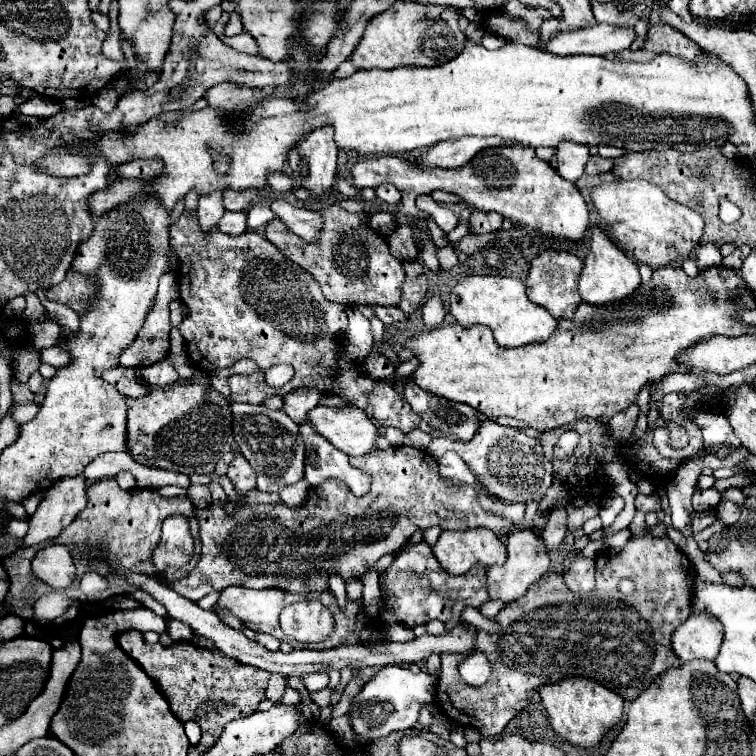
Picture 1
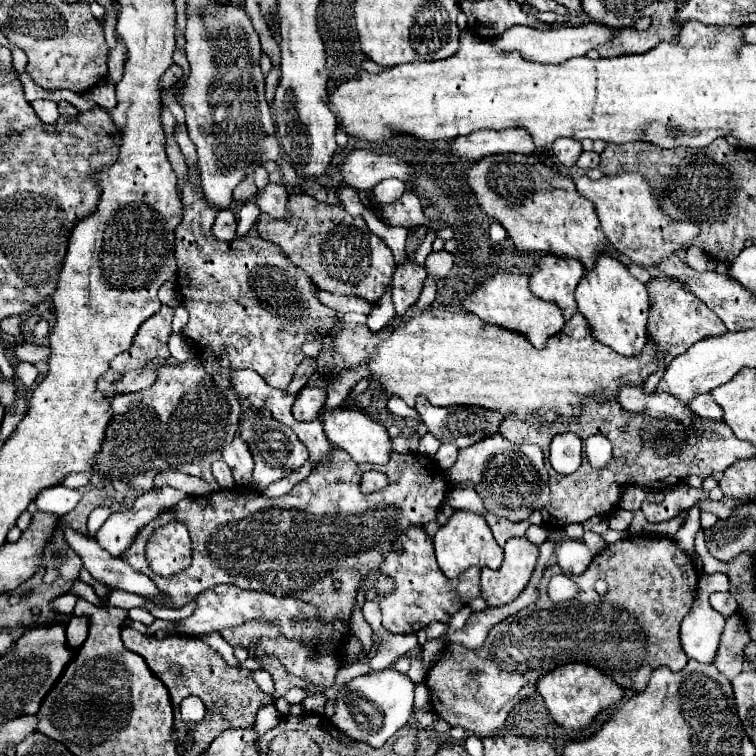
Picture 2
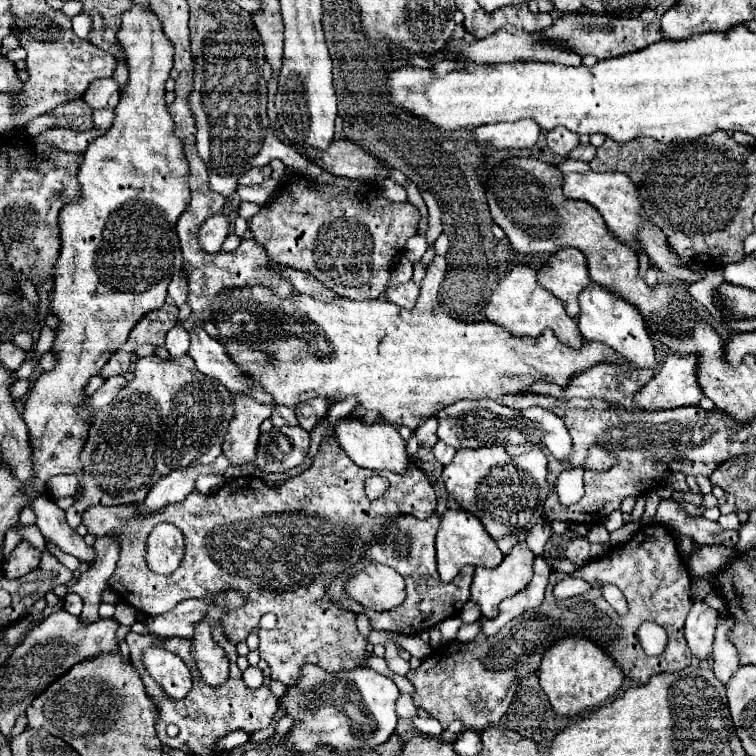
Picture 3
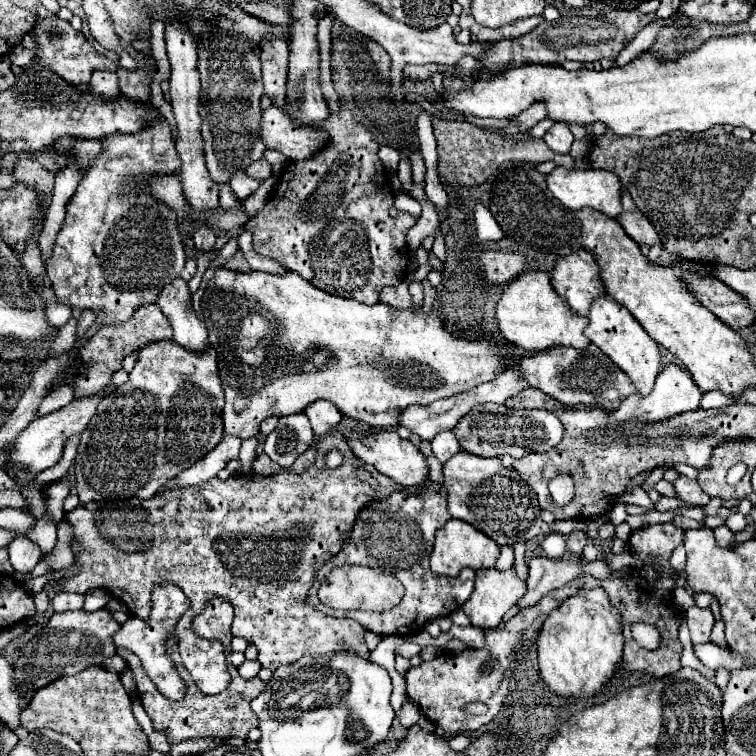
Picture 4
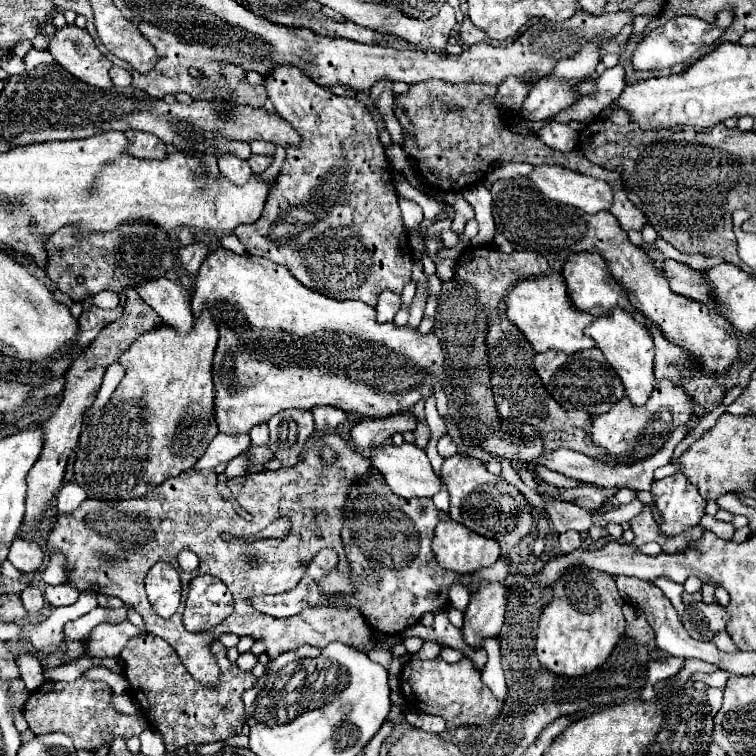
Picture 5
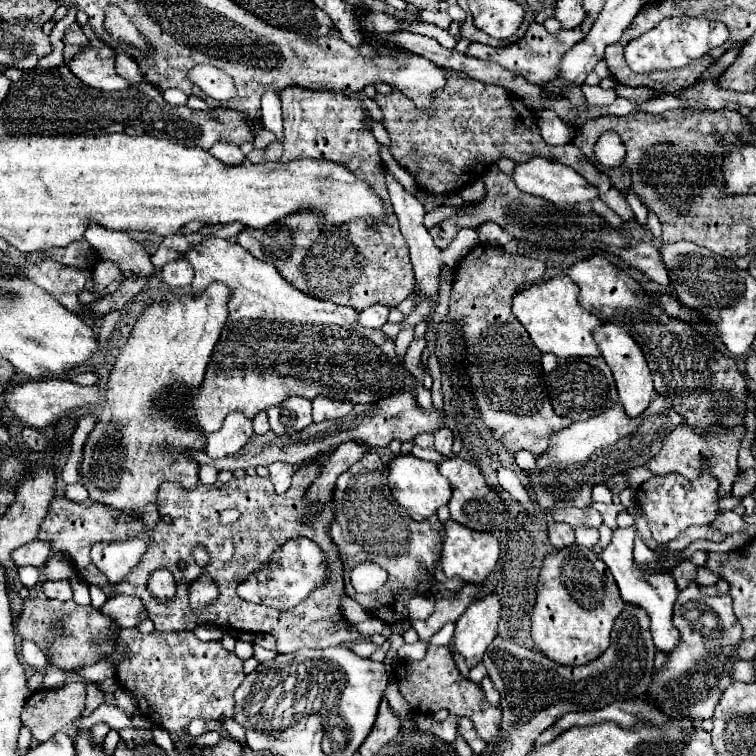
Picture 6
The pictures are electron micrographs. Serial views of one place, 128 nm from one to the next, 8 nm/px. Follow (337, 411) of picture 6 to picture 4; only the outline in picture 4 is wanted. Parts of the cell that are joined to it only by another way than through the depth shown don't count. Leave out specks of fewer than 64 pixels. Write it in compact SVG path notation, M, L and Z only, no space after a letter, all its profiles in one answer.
M314 400L308 404L304 414L310 418L310 426L316 436L324 436L334 430L341 420L340 412L336 412L334 404L328 404L328 400Z

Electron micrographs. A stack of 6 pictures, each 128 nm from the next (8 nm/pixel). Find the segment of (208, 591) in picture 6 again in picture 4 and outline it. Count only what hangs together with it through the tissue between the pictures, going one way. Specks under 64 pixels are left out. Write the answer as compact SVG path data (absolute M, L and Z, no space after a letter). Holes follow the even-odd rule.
M214 598L214 600L208 602L208 606L204 608L204 612L194 618L194 630L196 630L196 634L222 642L228 650L225 653L227 657L231 653L230 643L233 637L232 632L230 632L232 616L234 616L234 610L232 610L230 602L226 602L222 598ZM168 642L168 656L176 662L178 666L178 672L180 676L184 678L186 686L188 686L188 692L182 700L174 702L174 700L166 700L160 690L156 688L156 684L146 676L146 672L142 672L142 664L138 660L136 654L128 652L126 648L118 648L118 654L128 662L128 666L132 668L134 676L136 676L136 684L138 684L138 694L140 694L140 702L146 710L146 714L150 716L152 720L152 726L156 732L164 732L168 742L170 744L176 744L176 742L182 742L182 740L190 740L190 738L232 738L232 736L240 736L240 738L246 738L248 732L252 728L258 726L258 720L256 720L256 714L250 710L250 702L252 698L256 698L260 692L264 692L264 682L260 678L254 678L254 680L242 680L236 666L228 664L228 670L232 674L232 682L230 686L216 694L216 696L208 696L208 694L202 694L192 676L188 676L188 670L184 668L182 660L180 660L180 654L176 650L176 646L172 646L172 642Z

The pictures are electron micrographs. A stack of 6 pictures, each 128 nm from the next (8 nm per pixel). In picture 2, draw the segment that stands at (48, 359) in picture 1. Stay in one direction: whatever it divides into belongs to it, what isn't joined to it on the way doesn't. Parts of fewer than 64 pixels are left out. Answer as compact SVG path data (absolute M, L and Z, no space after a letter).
M24 342L24 344L14 346L14 354L16 354L16 358L22 360L22 362L36 364L36 362L48 362L48 358L50 358L50 348L48 348L48 346L38 346L38 344Z

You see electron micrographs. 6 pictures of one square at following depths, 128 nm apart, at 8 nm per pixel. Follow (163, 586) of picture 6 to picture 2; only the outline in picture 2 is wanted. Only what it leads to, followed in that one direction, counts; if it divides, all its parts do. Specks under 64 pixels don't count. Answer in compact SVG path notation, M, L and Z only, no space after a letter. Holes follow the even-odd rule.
M222 584L216 588L210 588L206 592L202 592L196 598L198 606L194 610L194 614L190 618L178 620L178 632L182 634L208 634L214 630L222 630L228 626L240 626L248 620L262 620L268 624L274 624L280 628L280 632L284 636L288 636L290 640L302 640L302 642L310 642L318 638L318 630L322 626L322 620L318 618L318 610L314 604L308 604L304 600L296 600L296 598L276 598L268 592L262 590L242 590L238 586L230 586L230 584ZM302 614L306 618L306 622L296 624L292 618Z

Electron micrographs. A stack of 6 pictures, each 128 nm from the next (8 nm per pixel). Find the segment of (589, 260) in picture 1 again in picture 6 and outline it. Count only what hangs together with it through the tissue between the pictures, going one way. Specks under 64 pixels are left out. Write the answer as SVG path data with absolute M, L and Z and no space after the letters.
M602 324L594 330L594 340L606 360L606 364L610 366L612 374L614 374L614 382L620 394L620 402L624 404L624 410L628 416L640 416L640 412L644 412L650 404L650 400L656 398L656 390L652 386L652 374L650 368L644 360L644 354L640 352L640 346L632 340L632 336L628 336L626 328L620 328L620 324Z

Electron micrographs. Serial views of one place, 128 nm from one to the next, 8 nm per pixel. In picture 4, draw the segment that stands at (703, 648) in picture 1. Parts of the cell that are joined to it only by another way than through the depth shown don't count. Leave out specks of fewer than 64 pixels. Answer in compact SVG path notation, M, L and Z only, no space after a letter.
M698 606L688 608L686 610L686 622L688 622L693 644L709 642L712 626L714 626L714 616L708 608L698 608Z

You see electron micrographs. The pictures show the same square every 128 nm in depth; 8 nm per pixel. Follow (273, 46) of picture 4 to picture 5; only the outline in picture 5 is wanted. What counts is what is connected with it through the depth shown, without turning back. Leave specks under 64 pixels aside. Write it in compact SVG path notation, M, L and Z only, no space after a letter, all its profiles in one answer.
M278 64L276 68L272 68L266 76L266 94L268 98L274 102L276 112L288 122L292 124L292 128L296 128L302 136L302 144L296 146L288 146L286 150L286 162L280 170L280 176L276 178L276 184L270 188L268 200L264 204L264 212L260 216L260 220L256 220L256 224L248 224L248 226L238 226L234 230L234 234L242 240L242 244L246 246L246 250L252 256L262 256L268 258L272 262L278 262L282 266L286 266L296 280L300 280L304 286L318 290L320 294L326 294L330 298L338 298L338 300L360 300L368 306L376 306L376 300L380 296L380 292L384 290L392 290L392 292L402 292L404 284L410 280L412 274L412 250L408 244L408 232L404 232L404 222L402 222L402 214L400 214L400 206L398 206L398 194L394 190L394 182L392 182L392 168L390 162L386 160L384 148L378 140L378 128L374 118L370 116L370 112L366 110L364 104L360 104L354 98L342 98L332 94L328 88L318 86L316 82L312 82L308 76L304 76L294 64Z

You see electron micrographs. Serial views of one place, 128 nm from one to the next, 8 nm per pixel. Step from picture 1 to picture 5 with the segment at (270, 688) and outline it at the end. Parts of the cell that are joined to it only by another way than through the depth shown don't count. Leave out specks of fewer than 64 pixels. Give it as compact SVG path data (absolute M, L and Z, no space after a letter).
M244 652L244 654L240 654L240 658L236 660L238 668L240 668L240 670L246 670L246 672L250 672L250 670L256 666L256 662L258 662L258 658L256 658L252 652Z

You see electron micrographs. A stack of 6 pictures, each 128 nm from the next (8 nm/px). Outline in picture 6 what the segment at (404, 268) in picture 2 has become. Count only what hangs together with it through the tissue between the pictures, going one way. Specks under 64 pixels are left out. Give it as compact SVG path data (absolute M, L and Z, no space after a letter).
M380 304L370 306L370 308L360 312L360 324L364 328L382 328L388 322L388 312L390 312L390 308L384 304L382 306Z

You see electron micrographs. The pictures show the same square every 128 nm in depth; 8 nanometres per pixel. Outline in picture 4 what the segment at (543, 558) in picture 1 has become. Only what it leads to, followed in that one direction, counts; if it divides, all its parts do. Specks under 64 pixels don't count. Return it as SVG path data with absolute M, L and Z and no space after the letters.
M482 568L476 572L476 584L472 596L464 602L462 610L470 616L472 626L494 628L502 616L520 600L526 592L526 582L518 578L516 568L496 570Z

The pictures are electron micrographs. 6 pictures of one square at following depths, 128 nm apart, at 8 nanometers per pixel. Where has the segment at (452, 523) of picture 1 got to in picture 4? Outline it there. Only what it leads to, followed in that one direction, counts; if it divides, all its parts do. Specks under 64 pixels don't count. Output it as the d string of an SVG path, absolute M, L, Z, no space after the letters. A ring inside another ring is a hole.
M332 430L328 436L320 438L316 462L304 474L290 474L284 470L282 474L274 474L266 478L254 472L232 476L226 482L212 478L192 488L174 488L174 490L158 492L154 498L138 500L138 506L130 506L130 504L108 506L106 502L80 504L66 516L74 526L74 536L82 540L82 546L80 546L82 568L78 574L66 576L62 590L86 594L88 590L104 588L114 598L122 600L130 614L146 620L150 616L150 606L152 606L152 588L160 582L178 584L178 588L182 588L184 594L190 598L192 608L180 618L176 626L176 640L180 646L184 666L188 668L190 674L194 670L192 678L204 694L220 694L228 688L226 676L210 676L210 672L202 670L204 638L194 636L194 630L188 628L188 622L192 622L192 618L200 614L208 604L208 600L212 600L214 596L220 596L232 604L234 636L242 636L254 642L258 648L258 662L268 664L264 668L272 672L284 664L296 662L304 654L328 658L342 648L352 650L360 658L368 660L370 650L364 644L364 628L350 618L332 618L322 614L320 610L312 608L306 602L308 598L306 594L312 582L316 580L318 570L342 550L342 544L350 536L358 512L370 502L382 500L398 490L404 490L414 496L424 492L424 488L404 488L400 484L394 484L394 480L388 480L388 476L376 472L376 468L358 460L348 448L344 436ZM330 450L344 452L344 464L340 464L334 470L328 468L324 460L326 452ZM358 468L364 468L366 472L370 472L372 478L376 478L382 484L382 490L378 494L370 488L370 484L356 478ZM194 664L200 666L200 672L194 668Z

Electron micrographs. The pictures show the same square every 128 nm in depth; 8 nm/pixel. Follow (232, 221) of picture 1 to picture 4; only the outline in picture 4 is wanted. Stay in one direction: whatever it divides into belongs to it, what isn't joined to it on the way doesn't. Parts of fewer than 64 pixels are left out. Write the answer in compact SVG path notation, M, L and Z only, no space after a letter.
M202 224L194 236L192 236L194 244L196 244L196 250L202 250L202 252L210 252L214 250L214 244L216 244L216 234L212 228L208 228L206 224Z

